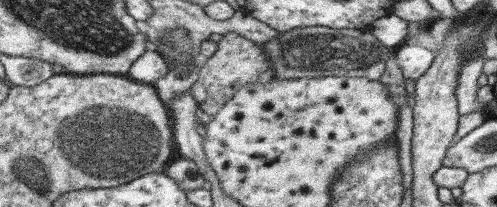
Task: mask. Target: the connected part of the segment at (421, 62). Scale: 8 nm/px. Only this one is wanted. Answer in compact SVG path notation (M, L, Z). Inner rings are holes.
M403 43L394 48L393 57L395 65L401 69L402 76L415 81L427 71L433 61L434 54L430 48Z

